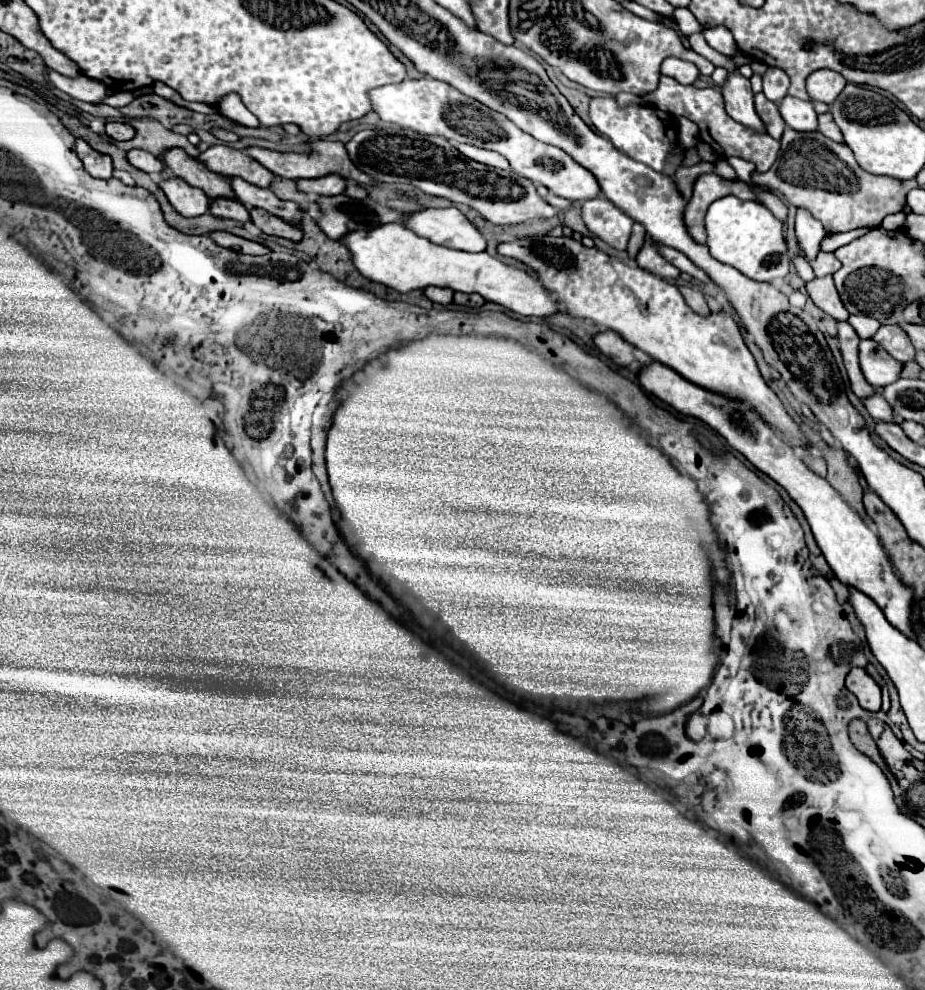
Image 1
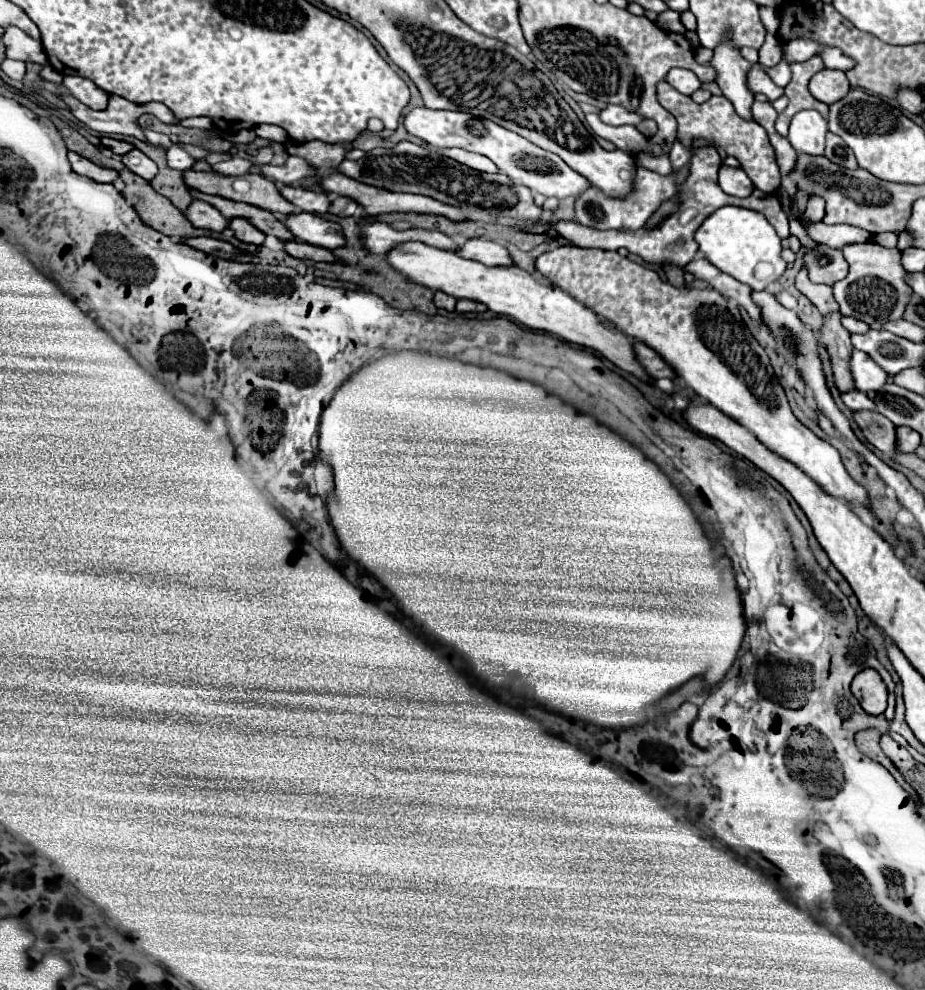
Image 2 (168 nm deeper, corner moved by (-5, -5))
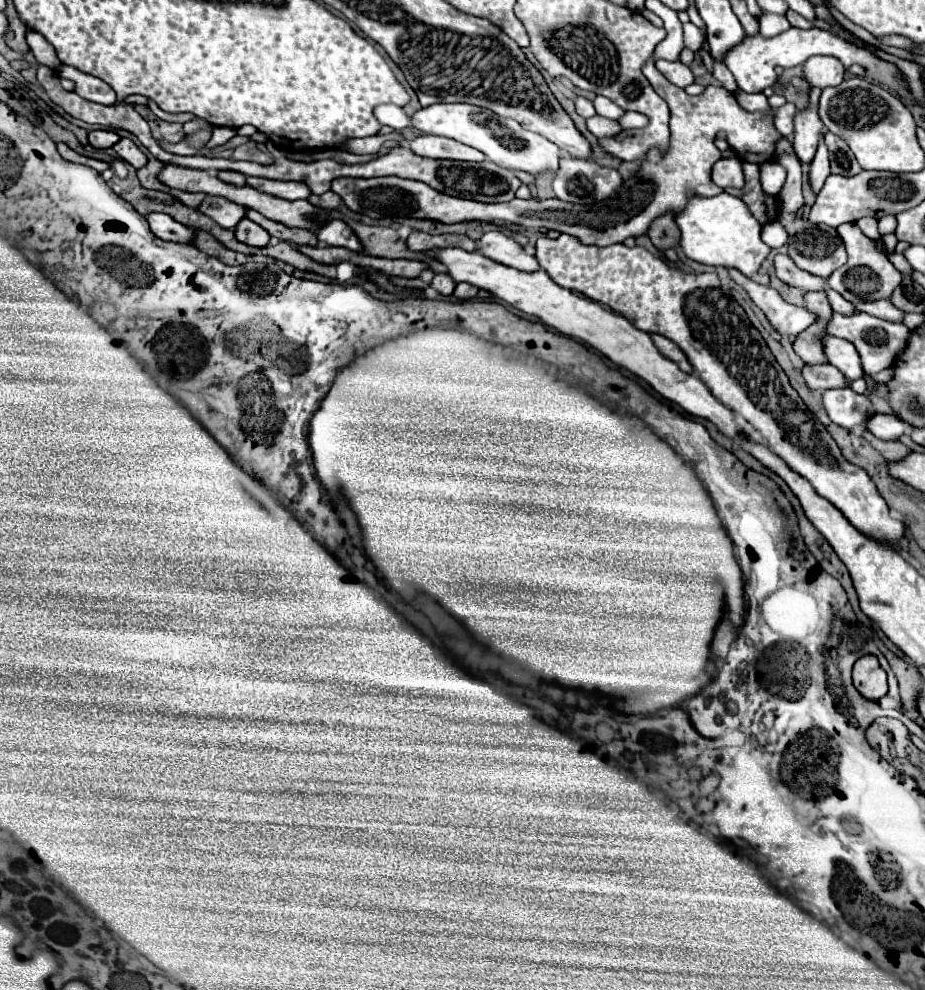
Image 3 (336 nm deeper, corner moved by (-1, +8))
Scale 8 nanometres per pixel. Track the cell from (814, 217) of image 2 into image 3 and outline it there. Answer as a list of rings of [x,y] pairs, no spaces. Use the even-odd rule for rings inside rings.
[[[821,136],[819,148],[817,148],[817,154],[811,162],[811,172],[809,172],[811,186],[813,186],[815,192],[819,192],[823,188],[823,182],[825,182],[827,176],[829,176],[829,158],[827,158],[827,146],[825,146],[823,136]]]

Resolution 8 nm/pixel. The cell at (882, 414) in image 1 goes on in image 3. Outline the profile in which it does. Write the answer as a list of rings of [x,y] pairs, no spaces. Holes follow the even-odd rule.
[[[805,364],[803,378],[811,390],[827,390],[827,388],[845,388],[845,378],[831,364]]]

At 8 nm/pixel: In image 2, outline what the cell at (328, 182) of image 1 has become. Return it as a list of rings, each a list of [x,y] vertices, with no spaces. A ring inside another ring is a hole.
[[[281,185],[279,193],[291,201],[293,205],[297,205],[301,211],[307,213],[317,213],[323,215],[329,211],[331,207],[331,195],[325,191],[313,191],[313,189],[305,189],[305,187],[295,187],[295,185]]]

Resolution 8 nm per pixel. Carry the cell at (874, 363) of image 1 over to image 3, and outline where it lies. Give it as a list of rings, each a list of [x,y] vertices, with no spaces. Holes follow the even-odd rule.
[[[823,336],[821,344],[827,356],[827,362],[833,364],[845,378],[849,380],[863,378],[863,368],[859,366],[859,354],[855,354],[855,346],[851,346],[851,342],[843,342],[841,338]]]

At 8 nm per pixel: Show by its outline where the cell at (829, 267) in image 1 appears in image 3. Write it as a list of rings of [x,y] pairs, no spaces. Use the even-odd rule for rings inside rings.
[[[781,212],[777,218],[785,232],[789,234],[789,242],[787,242],[787,254],[793,258],[793,262],[809,272],[815,274],[819,278],[829,278],[837,268],[841,268],[847,262],[847,254],[845,254],[845,246],[841,236],[837,234],[835,228],[831,226],[819,226],[819,224],[811,224],[805,218],[799,218],[797,214],[789,214],[789,212]]]

